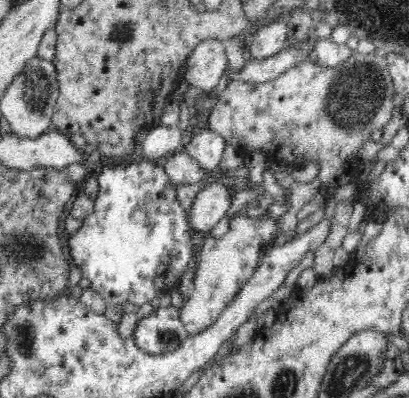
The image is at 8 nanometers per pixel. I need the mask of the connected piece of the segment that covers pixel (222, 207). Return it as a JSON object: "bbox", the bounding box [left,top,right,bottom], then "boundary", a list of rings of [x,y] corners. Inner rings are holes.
{"bbox":[187,181,231,233],"boundary":[[[219,181],[200,190],[187,214],[190,228],[201,233],[211,231],[231,207],[230,190]]]}

